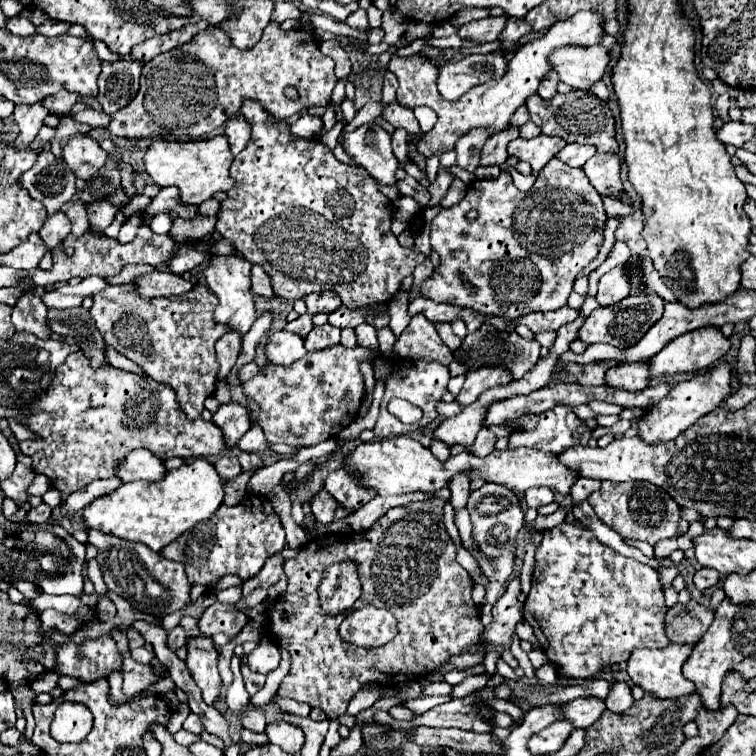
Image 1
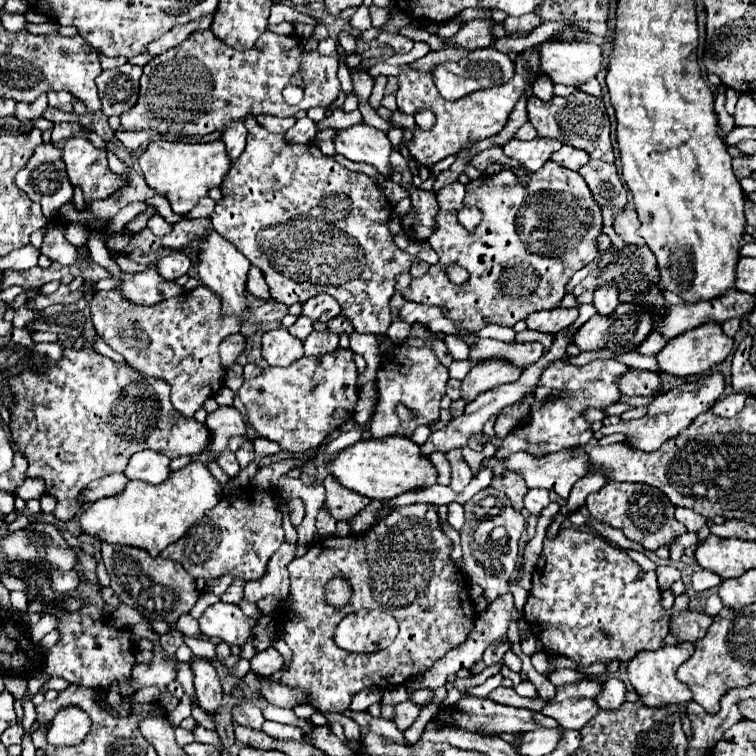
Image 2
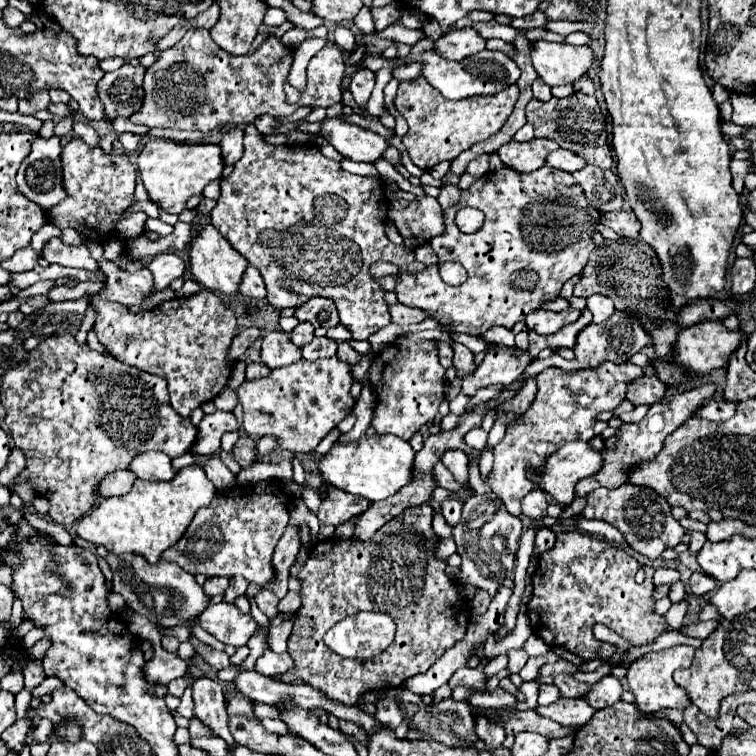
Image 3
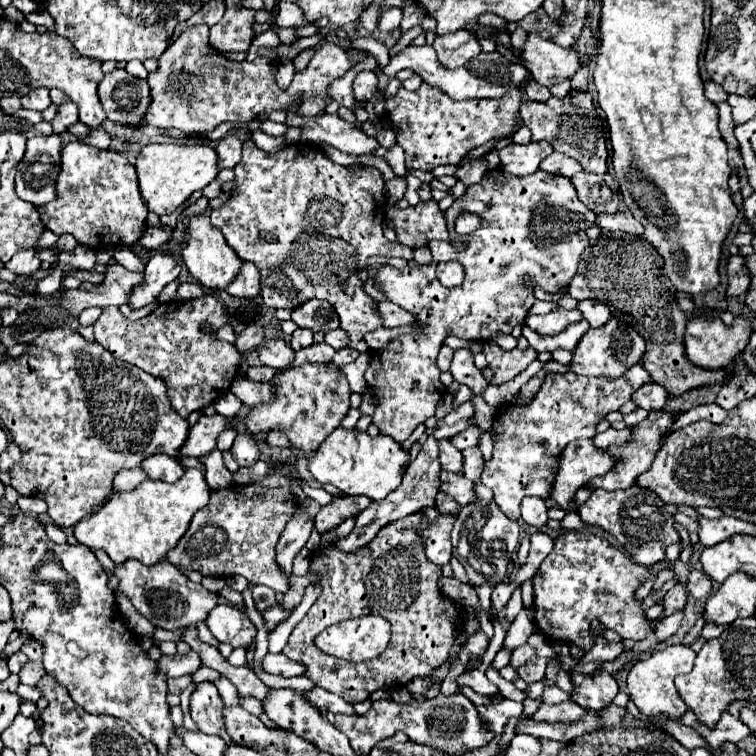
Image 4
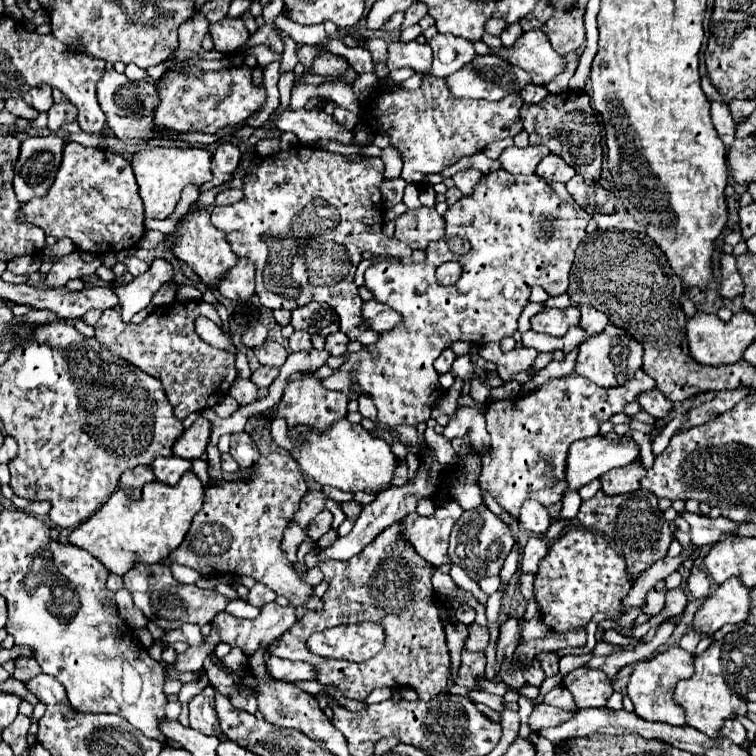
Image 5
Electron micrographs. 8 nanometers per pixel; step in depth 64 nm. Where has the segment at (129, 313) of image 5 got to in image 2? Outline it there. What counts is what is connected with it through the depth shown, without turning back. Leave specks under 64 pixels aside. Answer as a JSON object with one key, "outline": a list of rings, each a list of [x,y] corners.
{"outline":[[[178,250],[178,252],[172,252],[168,256],[162,256],[158,260],[158,272],[160,276],[168,278],[168,280],[176,280],[180,278],[182,274],[188,272],[188,268],[192,266],[192,260],[188,258],[188,254],[184,250]]]}

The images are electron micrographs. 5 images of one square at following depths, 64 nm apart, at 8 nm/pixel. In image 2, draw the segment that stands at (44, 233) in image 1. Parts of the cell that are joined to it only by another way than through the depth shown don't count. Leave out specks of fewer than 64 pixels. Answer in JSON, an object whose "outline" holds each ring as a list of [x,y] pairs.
{"outline":[[[52,220],[52,226],[46,228],[44,234],[44,248],[46,256],[60,264],[80,264],[82,258],[76,252],[76,246],[72,246],[64,236],[66,224],[60,224],[58,220]]]}

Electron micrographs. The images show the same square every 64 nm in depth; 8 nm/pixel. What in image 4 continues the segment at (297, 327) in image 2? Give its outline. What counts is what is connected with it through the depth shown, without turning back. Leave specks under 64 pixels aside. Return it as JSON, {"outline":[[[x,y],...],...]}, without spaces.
{"outline":[[[298,328],[294,334],[292,334],[292,340],[290,340],[290,346],[294,350],[300,350],[300,348],[306,348],[312,344],[312,332],[308,328]]]}

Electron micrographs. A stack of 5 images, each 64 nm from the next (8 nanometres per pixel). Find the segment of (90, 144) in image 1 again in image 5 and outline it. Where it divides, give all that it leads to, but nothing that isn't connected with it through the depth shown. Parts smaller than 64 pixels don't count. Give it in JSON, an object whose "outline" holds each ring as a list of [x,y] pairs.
{"outline":[[[76,142],[66,144],[60,170],[56,174],[52,188],[48,190],[48,196],[40,200],[30,200],[28,204],[24,204],[20,208],[20,218],[44,228],[48,236],[70,238],[76,244],[76,248],[84,252],[92,252],[92,254],[134,248],[144,236],[144,204],[140,200],[138,185],[130,162],[114,152],[100,150],[100,148],[84,148]]]}

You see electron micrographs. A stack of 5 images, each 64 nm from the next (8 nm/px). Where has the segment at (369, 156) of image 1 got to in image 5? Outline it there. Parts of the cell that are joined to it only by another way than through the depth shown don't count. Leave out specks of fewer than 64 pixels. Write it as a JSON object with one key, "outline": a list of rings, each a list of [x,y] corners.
{"outline":[[[284,110],[280,118],[274,122],[274,126],[280,132],[294,132],[298,140],[306,146],[316,144],[318,140],[336,140],[340,144],[358,146],[354,142],[354,132],[344,128],[340,122],[336,122],[332,116],[328,116],[324,110]]]}

